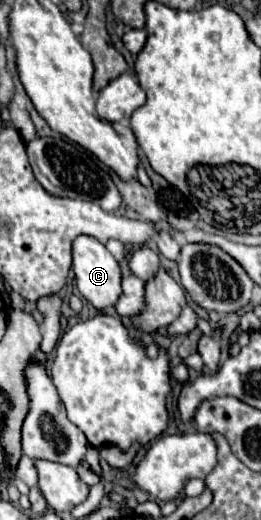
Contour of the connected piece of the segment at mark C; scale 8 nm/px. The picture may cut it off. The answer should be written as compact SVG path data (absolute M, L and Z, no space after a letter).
M77 236L71 246L71 258L73 258L73 272L79 292L97 308L111 308L115 300L119 298L119 280L121 280L121 268L119 262L111 256L111 252L93 236Z

